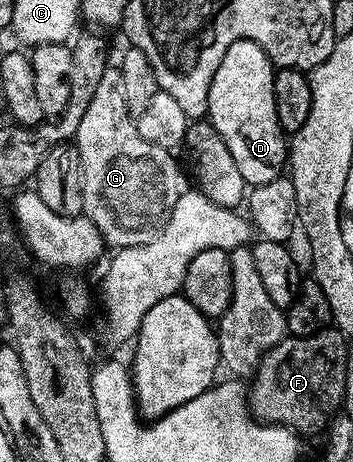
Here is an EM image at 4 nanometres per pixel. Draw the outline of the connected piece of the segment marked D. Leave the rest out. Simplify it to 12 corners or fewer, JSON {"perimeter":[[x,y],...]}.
{"perimeter":[[255,41],[223,53],[208,122],[250,188],[278,179],[287,135],[274,63]]}

